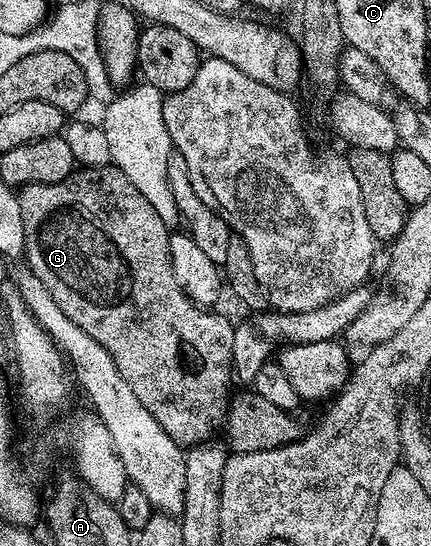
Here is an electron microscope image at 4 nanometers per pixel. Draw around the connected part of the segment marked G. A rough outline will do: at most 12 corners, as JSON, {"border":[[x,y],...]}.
{"border":[[115,166],[25,184],[26,267],[178,445],[235,327]]}

